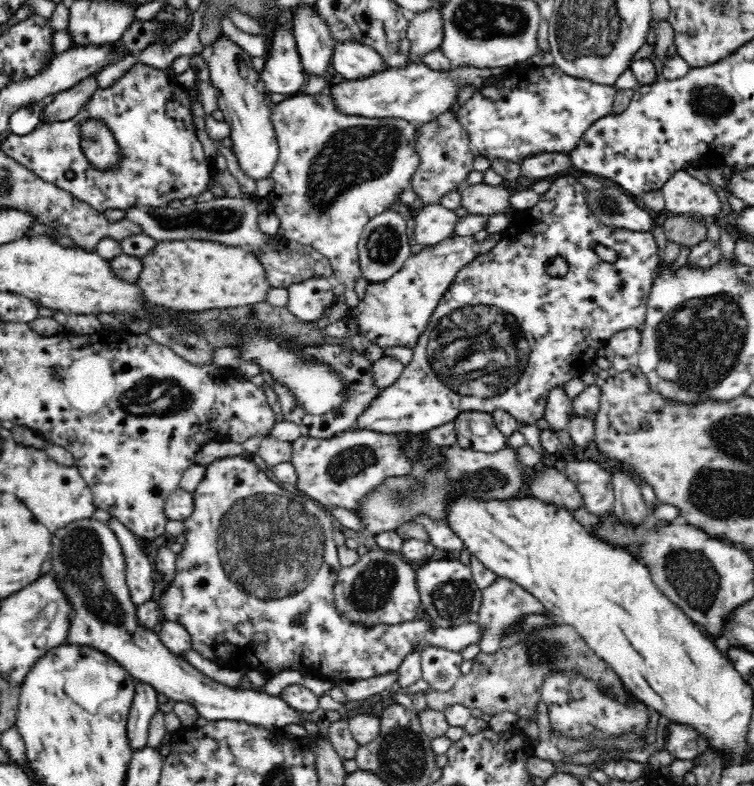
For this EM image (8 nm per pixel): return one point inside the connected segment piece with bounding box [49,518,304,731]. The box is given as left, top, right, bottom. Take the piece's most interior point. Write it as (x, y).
(87, 560)

